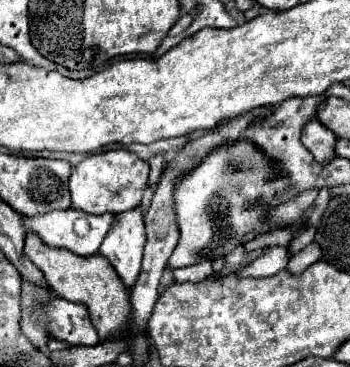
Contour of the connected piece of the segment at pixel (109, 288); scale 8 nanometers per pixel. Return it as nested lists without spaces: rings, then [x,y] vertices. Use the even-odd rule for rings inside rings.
[[[29,234],[25,238],[23,254],[43,272],[47,284],[53,288],[55,294],[69,302],[81,302],[87,306],[91,324],[95,326],[99,340],[109,340],[109,336],[117,336],[117,332],[123,332],[129,326],[131,290],[121,284],[121,278],[117,276],[115,268],[109,264],[107,258],[103,258],[101,254],[83,258],[69,250],[49,248],[35,234]]]

